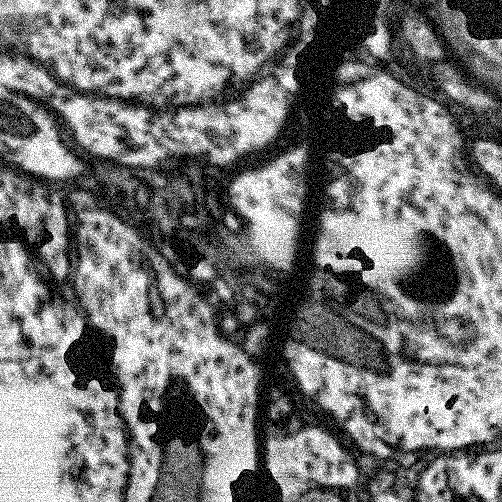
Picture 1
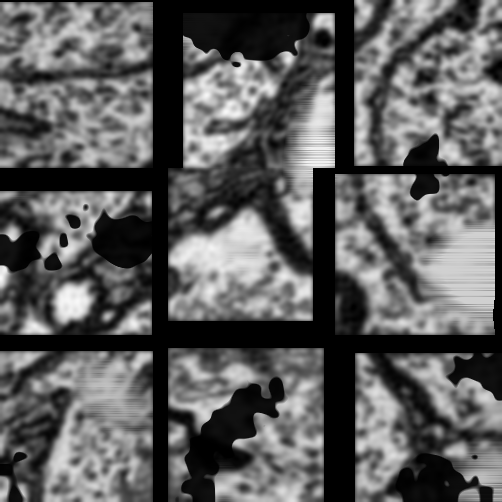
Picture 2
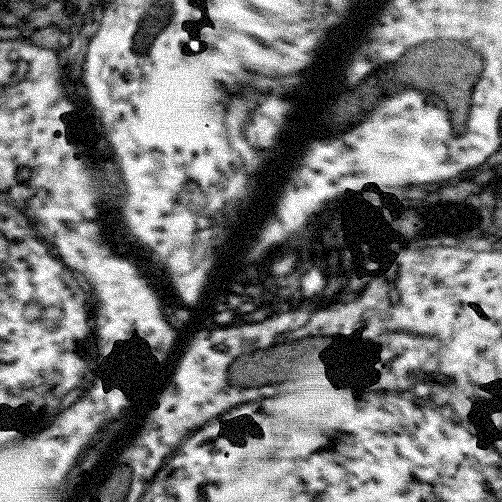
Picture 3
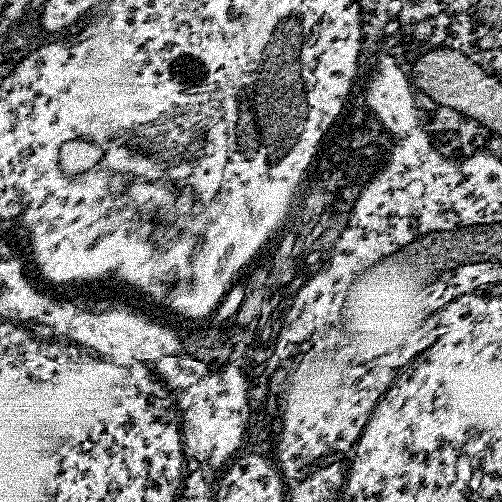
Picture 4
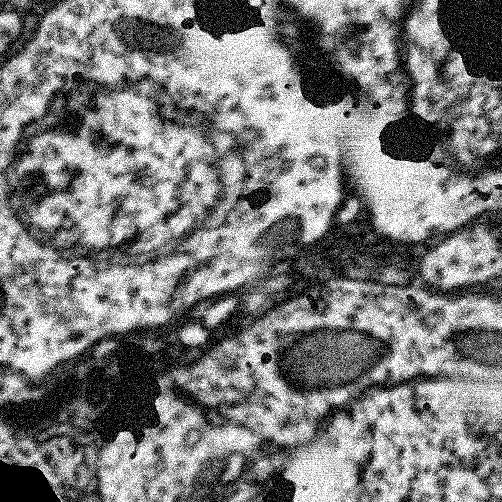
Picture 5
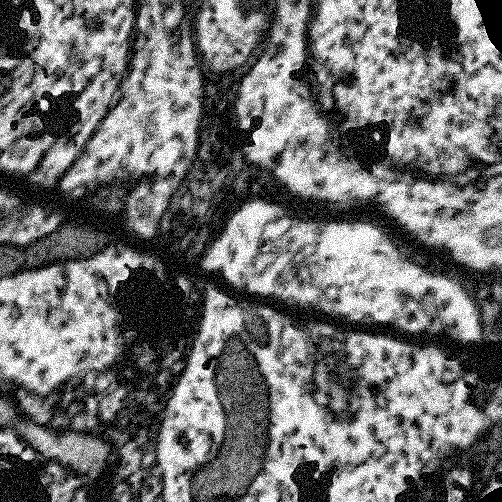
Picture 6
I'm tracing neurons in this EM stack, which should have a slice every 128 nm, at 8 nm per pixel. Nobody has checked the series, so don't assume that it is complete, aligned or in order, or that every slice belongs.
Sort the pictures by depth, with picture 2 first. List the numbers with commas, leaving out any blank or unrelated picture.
2, 1, 4, 6, 3, 5

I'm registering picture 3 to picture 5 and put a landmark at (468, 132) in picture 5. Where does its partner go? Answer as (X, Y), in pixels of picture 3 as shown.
(48, 340)

